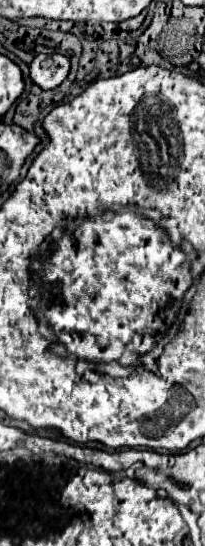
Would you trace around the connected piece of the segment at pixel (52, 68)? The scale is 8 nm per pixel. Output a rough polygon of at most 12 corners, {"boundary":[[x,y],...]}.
{"boundary":[[37,55],[29,75],[41,89],[55,89],[69,75],[69,57]]}

